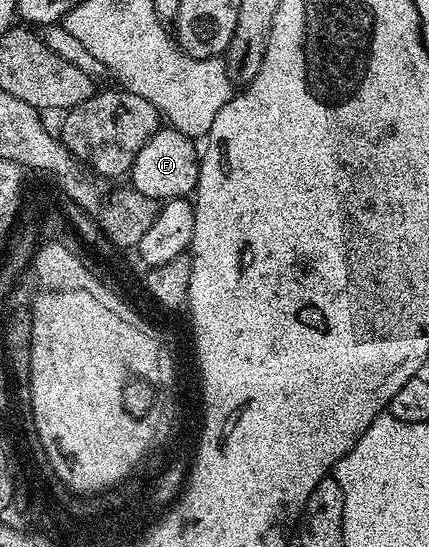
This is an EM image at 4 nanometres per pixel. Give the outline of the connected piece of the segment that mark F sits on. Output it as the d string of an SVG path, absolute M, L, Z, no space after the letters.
M159 127L158 132L144 142L140 154L136 154L136 162L128 173L129 183L140 194L148 194L148 198L159 202L189 197L198 187L200 148L194 144L197 143L180 130Z

